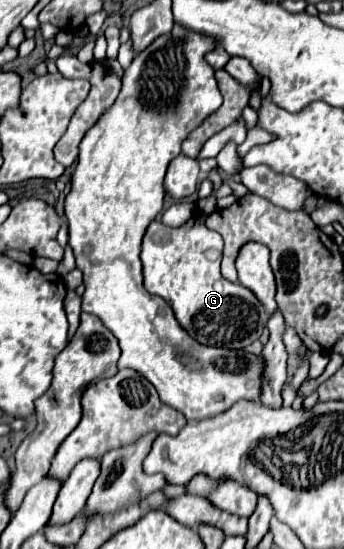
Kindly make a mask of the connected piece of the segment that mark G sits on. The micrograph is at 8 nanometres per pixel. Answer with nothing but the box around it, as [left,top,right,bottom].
[141,214,269,348]

